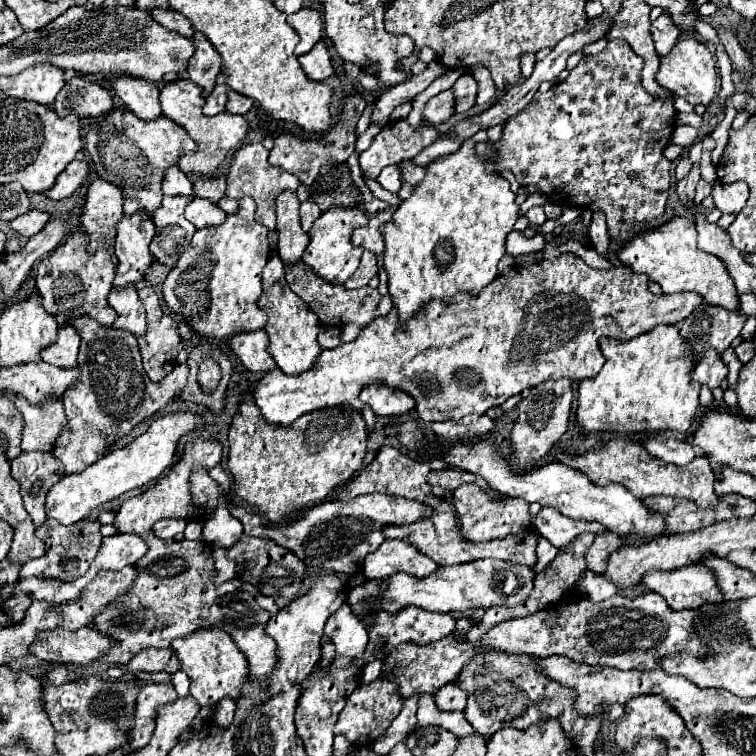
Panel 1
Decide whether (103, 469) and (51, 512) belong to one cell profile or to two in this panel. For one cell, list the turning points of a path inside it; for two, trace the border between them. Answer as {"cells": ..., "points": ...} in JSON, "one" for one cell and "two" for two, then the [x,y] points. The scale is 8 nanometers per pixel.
{"cells":"one","points":[[67,501]]}

